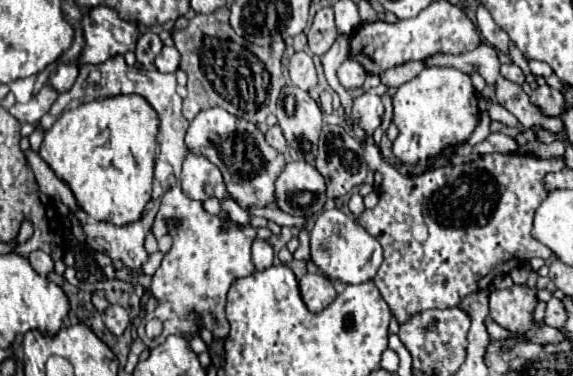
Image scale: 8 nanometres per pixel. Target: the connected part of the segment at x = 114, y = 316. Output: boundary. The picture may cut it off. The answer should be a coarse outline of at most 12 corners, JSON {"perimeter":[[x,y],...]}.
{"perimeter":[[119,304],[105,310],[105,326],[123,334],[129,326],[129,312]]}

